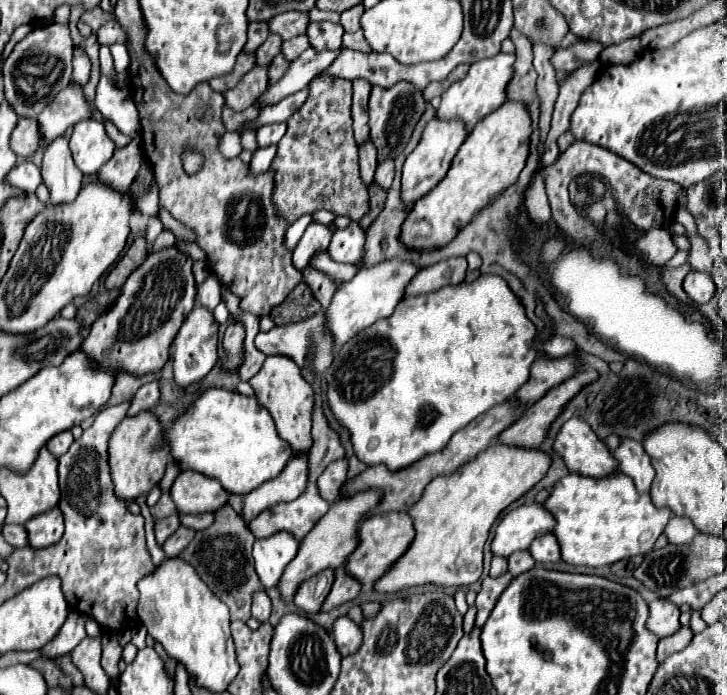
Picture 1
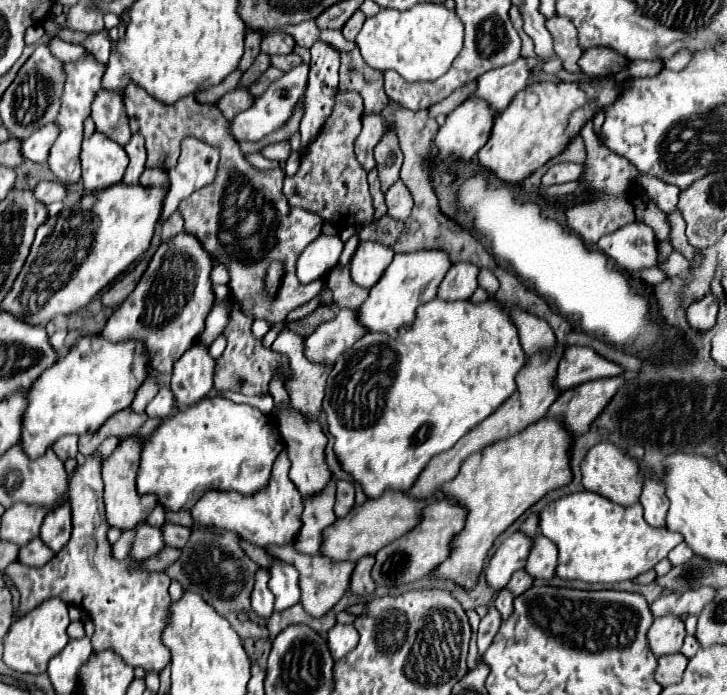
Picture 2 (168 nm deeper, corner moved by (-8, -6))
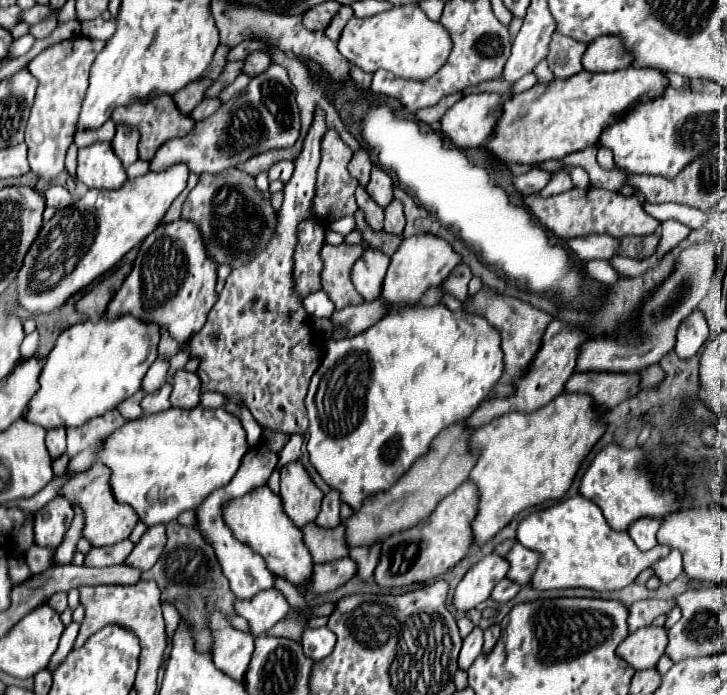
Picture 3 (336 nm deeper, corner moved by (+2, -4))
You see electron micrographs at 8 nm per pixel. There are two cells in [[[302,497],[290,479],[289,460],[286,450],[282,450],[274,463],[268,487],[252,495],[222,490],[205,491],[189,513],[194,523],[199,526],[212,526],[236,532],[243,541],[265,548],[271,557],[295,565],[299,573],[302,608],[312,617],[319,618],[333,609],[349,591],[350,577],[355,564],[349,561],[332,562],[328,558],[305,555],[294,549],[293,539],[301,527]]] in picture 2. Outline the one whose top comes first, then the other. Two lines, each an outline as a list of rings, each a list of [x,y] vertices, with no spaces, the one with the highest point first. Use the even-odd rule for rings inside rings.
[[[282,450],[274,463],[268,487],[252,495],[222,490],[205,491],[189,513],[195,524],[236,532],[249,544],[262,548],[271,544],[288,546],[293,544],[293,539],[301,527],[302,497],[290,479],[289,460],[286,450]]]
[[[268,545],[265,547],[265,551],[273,558],[283,559],[287,563],[292,563],[297,567],[299,573],[299,586],[301,591],[300,603],[306,613],[312,615],[312,617],[322,617],[326,615],[328,611],[334,608],[339,603],[342,596],[349,591],[350,577],[353,573],[355,564],[349,561],[332,562],[328,558],[316,555],[305,555],[305,553],[299,553],[291,545]]]

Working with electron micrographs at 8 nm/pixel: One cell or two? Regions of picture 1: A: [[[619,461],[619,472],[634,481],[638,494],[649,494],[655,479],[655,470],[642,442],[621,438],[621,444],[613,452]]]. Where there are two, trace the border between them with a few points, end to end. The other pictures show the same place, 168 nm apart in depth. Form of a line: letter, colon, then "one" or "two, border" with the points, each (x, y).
A: one

